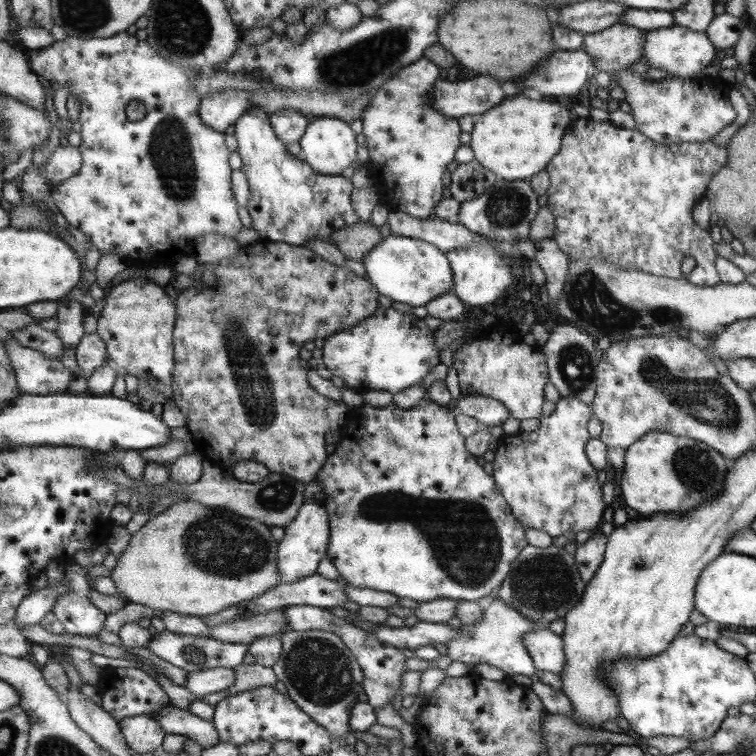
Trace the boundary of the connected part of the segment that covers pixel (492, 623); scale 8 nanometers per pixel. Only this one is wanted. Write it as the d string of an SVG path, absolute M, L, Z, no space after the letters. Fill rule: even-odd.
M492 597L491 604L483 611L481 620L472 625L462 625L462 631L452 641L448 641L446 656L452 662L464 662L466 666L490 664L504 670L508 675L522 674L534 678L537 667L522 643L522 636L530 630L530 624L533 622L527 616L502 600Z

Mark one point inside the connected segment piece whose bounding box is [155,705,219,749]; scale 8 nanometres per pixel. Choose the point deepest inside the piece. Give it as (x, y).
(173, 719)

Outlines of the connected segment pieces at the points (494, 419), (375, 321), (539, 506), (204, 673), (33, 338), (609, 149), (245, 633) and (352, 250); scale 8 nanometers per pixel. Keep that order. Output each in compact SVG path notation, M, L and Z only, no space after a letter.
M466 395L458 399L456 411L475 418L480 426L502 426L510 412L502 402L483 396Z
M379 306L377 312L364 321L327 337L318 364L330 370L334 376L340 376L346 386L361 394L370 390L396 394L418 385L439 363L432 332L420 318L402 314L393 307Z
M562 397L556 403L554 412L541 419L540 428L536 431L520 430L515 435L504 434L498 439L492 462L493 478L506 503L512 508L518 523L527 528L546 532L554 538L564 536L566 532L588 531L592 534L592 528L598 526L607 506L603 502L602 486L596 480L596 470L593 464L588 462L588 442L592 437L589 434L588 424L591 417L593 417L591 405L580 401L578 397Z
M214 667L208 670L190 671L184 688L199 696L208 696L227 689L234 684L236 673L233 668Z
M39 323L26 325L12 332L12 337L26 348L45 354L49 359L60 360L62 340L55 331L44 329Z
M580 117L570 126L569 132L565 134L562 150L546 165L546 172L550 175L550 186L548 186L547 194L543 200L548 209L554 214L554 225L556 230L552 239L558 243L558 247L568 255L570 262L579 262L584 259L600 259L606 261L607 264L615 266L615 268L623 268L623 270L640 270L645 274L653 276L666 277L672 279L682 278L681 264L684 258L694 258L696 266L691 274L688 274L686 281L701 287L712 287L720 283L719 273L716 272L716 252L714 252L715 242L712 242L710 234L694 234L694 221L692 212L696 203L705 198L706 189L709 182L717 174L717 172L726 165L726 146L718 146L714 143L714 139L706 142L682 142L678 144L658 144L641 134L637 129L628 130L628 128L620 128L613 125L610 121L595 122L590 117Z
M282 610L271 611L265 614L258 614L245 620L232 620L231 622L218 623L209 626L208 637L222 642L250 644L259 638L282 634L282 627L289 627Z
M362 221L342 230L334 230L330 234L330 242L334 243L346 258L356 262L362 262L362 258L381 244L383 239L380 228Z

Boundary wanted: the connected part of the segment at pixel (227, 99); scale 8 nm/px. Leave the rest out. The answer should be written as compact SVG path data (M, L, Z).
M226 89L201 100L200 115L213 130L226 134L230 126L236 126L240 116L256 109L256 103L248 99L248 93L238 89Z

